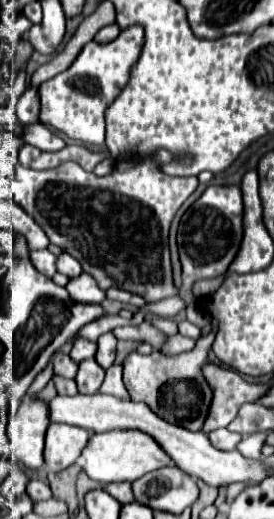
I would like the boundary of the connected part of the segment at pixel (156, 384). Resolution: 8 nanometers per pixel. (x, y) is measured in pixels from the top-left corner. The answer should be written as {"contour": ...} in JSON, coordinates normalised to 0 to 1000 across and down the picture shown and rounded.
{"contour":[[[777,622],[777,638],[741,645],[704,676],[675,676],[653,684],[595,684],[588,676],[558,676],[544,684],[515,684],[507,676],[478,676],[449,696],[456,746],[471,746],[471,761],[493,773],[522,773],[551,784],[566,800],[602,807],[609,815],[682,823],[690,830],[734,830],[755,792],[777,769],[777,750],[741,723],[741,703],[755,699],[755,676],[785,653],[792,622]]]}

